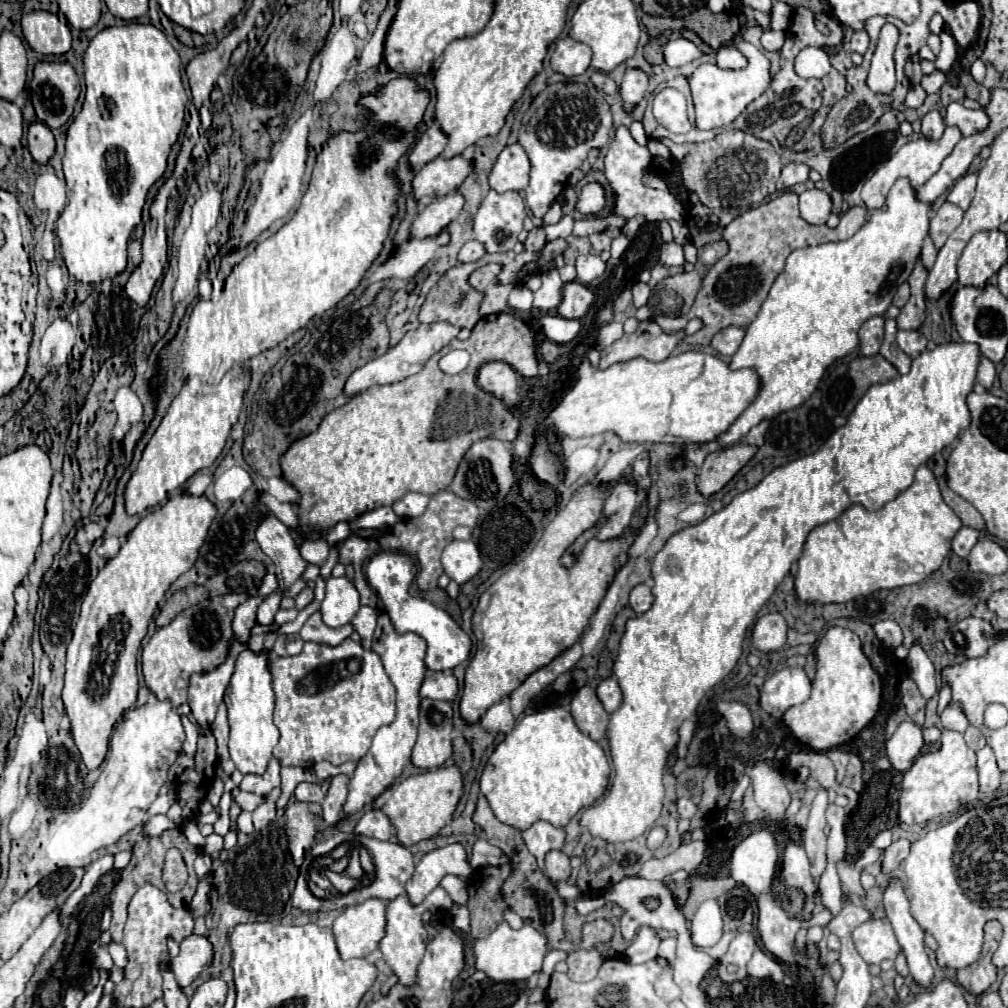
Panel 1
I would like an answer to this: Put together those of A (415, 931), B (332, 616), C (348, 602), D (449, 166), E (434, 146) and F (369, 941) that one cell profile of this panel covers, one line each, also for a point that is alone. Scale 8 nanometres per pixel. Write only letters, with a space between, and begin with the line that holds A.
A
B C
D
E
F

